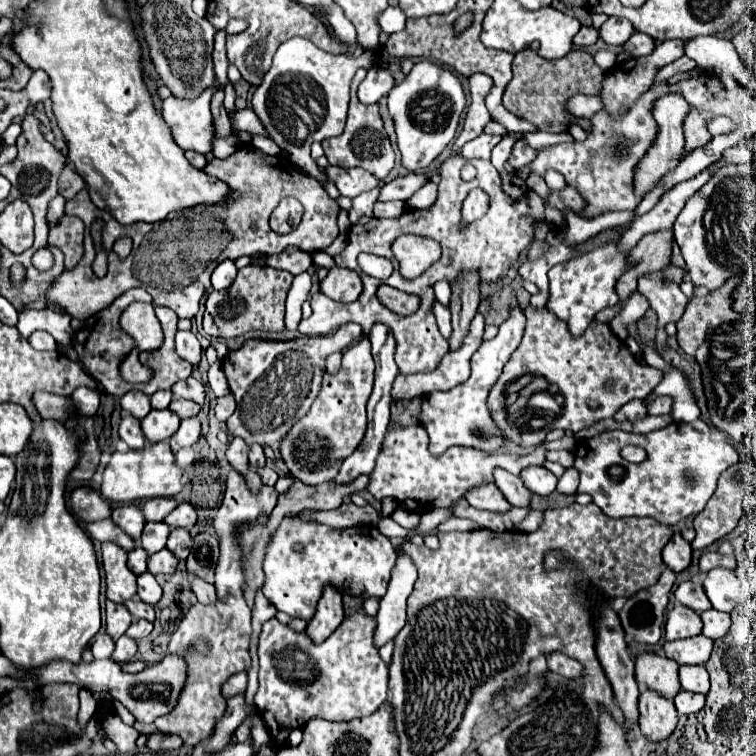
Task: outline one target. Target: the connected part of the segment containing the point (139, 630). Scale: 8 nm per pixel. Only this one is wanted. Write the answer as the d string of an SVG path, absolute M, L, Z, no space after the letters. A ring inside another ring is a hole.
M139 619L139 621L133 621L131 623L131 627L125 631L125 635L131 637L131 639L135 639L135 641L139 641L139 639L147 637L151 633L151 629L153 629L153 623Z

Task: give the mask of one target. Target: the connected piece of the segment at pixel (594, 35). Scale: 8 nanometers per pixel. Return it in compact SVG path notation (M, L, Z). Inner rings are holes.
M581 27L579 33L573 37L573 43L577 47L587 47L593 45L597 39L599 39L599 31L595 27Z

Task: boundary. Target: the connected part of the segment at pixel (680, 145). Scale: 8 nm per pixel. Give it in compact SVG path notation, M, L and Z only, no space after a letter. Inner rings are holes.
M665 93L663 97L659 97L653 105L651 115L655 117L655 123L659 125L659 133L655 143L651 145L649 153L645 153L645 157L637 163L635 167L635 177L633 177L633 193L637 197L647 197L647 193L651 193L651 189L655 189L661 179L673 171L685 157L685 135L683 135L683 117L687 117L687 101L683 101L681 93Z

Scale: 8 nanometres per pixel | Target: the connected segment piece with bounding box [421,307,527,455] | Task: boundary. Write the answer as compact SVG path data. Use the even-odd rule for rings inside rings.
M511 307L509 317L501 323L499 333L495 339L485 341L475 355L471 357L471 375L463 385L457 385L455 389L449 391L435 391L427 393L423 397L423 407L421 407L421 425L427 429L429 439L431 439L431 455L443 455L449 447L461 445L461 447L473 447L481 451L495 451L503 443L503 433L501 429L493 423L489 409L487 409L487 395L491 385L497 381L501 375L503 365L509 361L513 349L519 345L523 337L523 317L521 307Z

